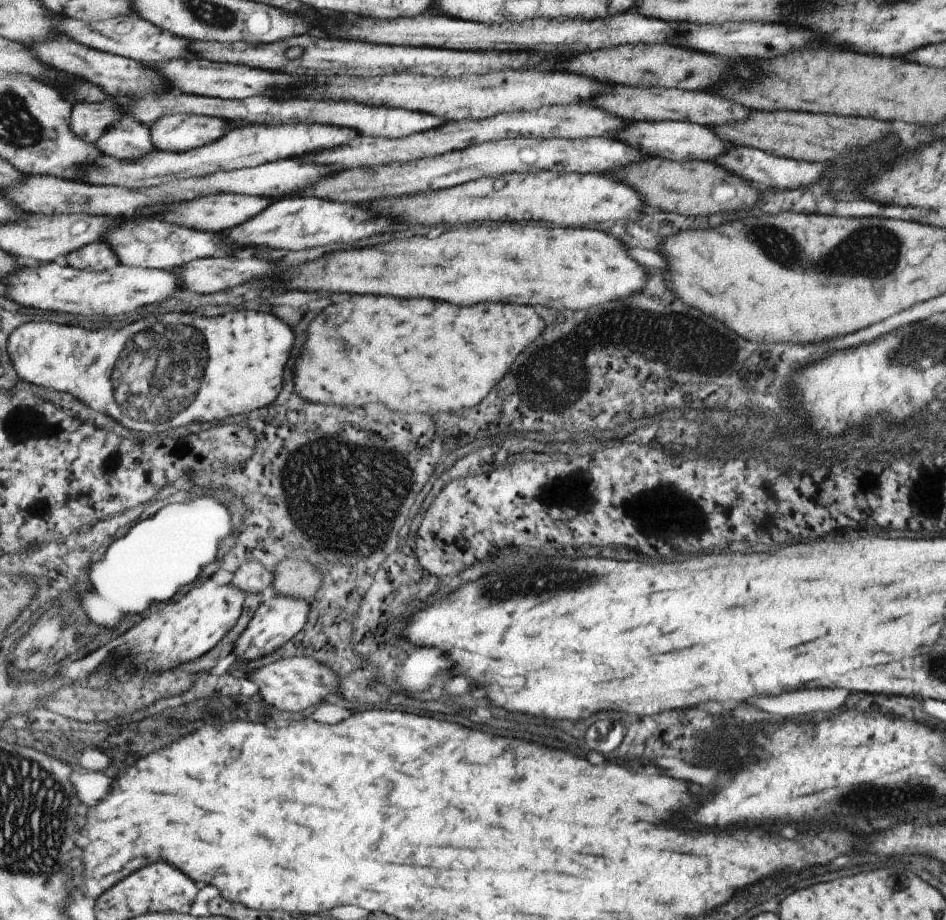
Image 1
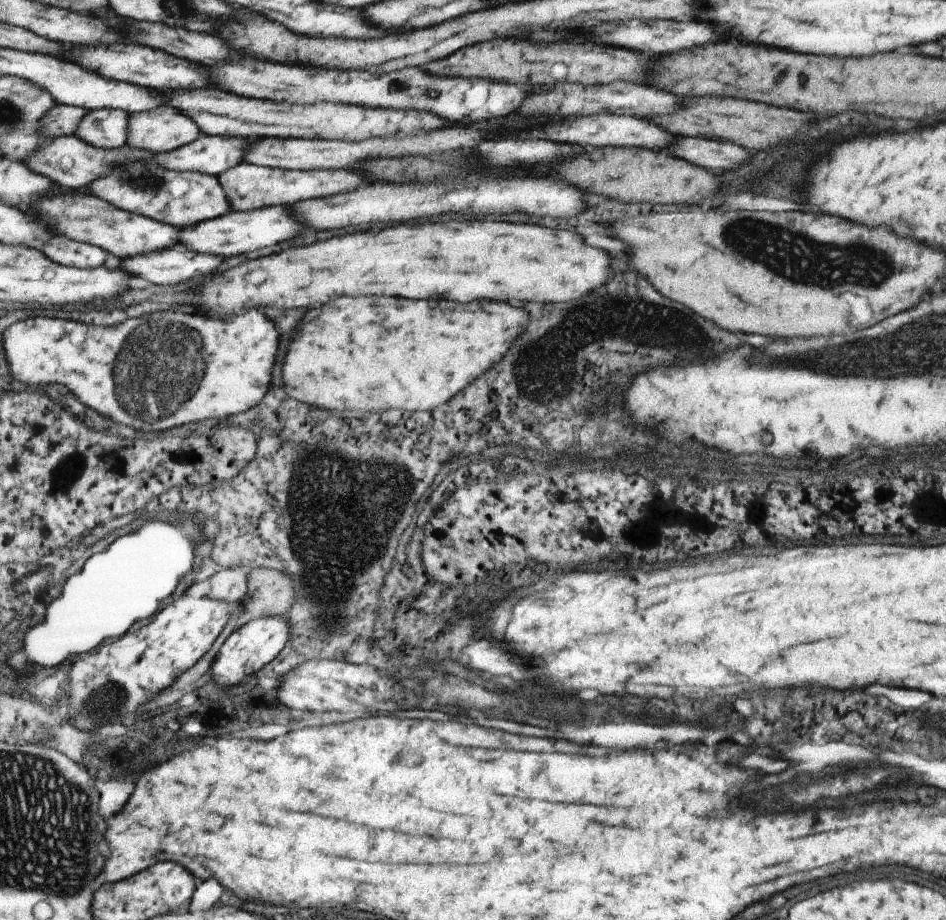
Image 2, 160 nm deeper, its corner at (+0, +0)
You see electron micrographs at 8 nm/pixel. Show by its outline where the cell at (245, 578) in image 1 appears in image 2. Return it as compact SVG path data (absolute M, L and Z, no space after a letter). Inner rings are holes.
M238 568L227 569L217 576L210 577L211 590L205 595L216 601L225 601L229 604L239 604L248 591L249 570Z

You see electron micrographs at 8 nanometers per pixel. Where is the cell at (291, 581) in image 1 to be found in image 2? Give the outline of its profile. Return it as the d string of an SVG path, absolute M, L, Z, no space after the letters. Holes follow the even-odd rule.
M253 568L248 574L248 591L240 600L240 613L236 626L240 629L248 622L286 615L295 598L293 580L283 571Z

